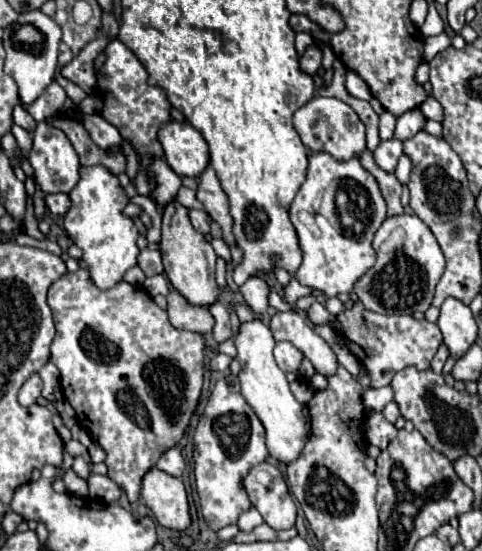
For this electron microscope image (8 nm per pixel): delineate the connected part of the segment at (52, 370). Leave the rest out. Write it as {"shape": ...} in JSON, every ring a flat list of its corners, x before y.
{"shape":[[45,364,41,370,39,370,39,376,43,380,43,396,51,402,55,402,55,396,53,396,53,390,55,386,59,384,59,368,55,364]]}

